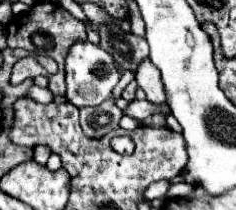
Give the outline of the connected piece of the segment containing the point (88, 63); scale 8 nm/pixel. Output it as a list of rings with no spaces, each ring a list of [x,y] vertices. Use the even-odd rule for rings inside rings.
[[[91,42],[73,44],[73,48],[69,50],[69,56],[67,56],[67,62],[65,62],[65,72],[67,72],[65,98],[69,104],[73,104],[77,108],[103,104],[107,98],[111,98],[111,90],[121,78],[121,72],[113,64],[111,54],[107,54],[103,48],[91,44]]]

